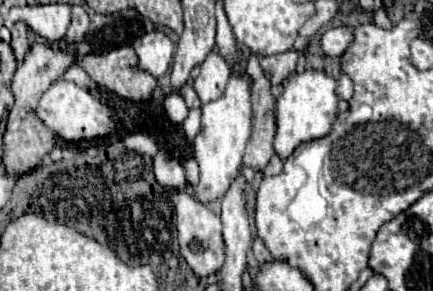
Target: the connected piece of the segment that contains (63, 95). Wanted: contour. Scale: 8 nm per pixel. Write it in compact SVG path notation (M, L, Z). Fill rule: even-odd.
M56 81L50 85L50 89L40 99L38 115L56 135L60 135L66 141L103 138L114 127L110 109L98 97L90 95L86 89L80 89L78 85L68 81Z

